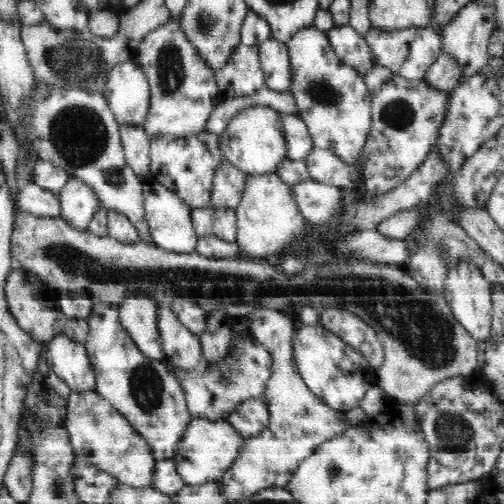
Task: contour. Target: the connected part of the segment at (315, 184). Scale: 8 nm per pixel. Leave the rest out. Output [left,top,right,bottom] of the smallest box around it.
[291,178,342,224]

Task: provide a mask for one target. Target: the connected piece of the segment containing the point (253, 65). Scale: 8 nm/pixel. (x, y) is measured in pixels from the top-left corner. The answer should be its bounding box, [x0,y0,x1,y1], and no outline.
[216,44,265,99]

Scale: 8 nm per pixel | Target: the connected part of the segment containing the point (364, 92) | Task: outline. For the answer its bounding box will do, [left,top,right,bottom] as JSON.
[285,25,372,169]

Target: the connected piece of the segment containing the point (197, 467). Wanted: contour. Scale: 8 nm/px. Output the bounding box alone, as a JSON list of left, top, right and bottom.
[173,417,243,486]

